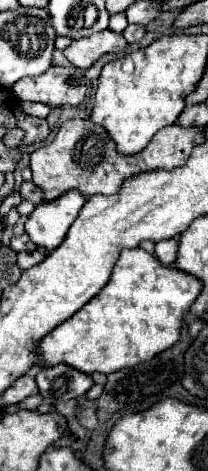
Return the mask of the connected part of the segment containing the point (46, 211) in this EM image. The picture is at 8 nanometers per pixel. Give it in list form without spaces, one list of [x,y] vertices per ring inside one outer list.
[[[77,189],[67,191],[63,199],[53,199],[49,203],[37,205],[29,215],[29,223],[25,225],[29,239],[37,247],[53,251],[65,239],[67,227],[72,225],[83,205],[85,197]]]

